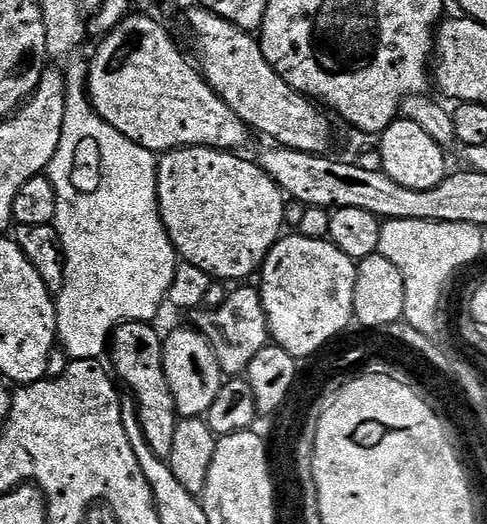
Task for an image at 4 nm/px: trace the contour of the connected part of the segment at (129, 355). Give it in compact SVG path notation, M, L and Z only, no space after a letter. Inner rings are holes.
M148 323L120 324L111 336L114 367L112 370L122 384L125 382L129 386L128 394L137 403L139 421L143 425L143 435L147 437L147 445L151 445L155 457L168 461L171 457L171 445L175 445L175 429L179 416L175 409L175 397L171 393L171 385L167 385L167 377L163 373L161 348L163 339L160 334L157 336L155 328L156 326Z

